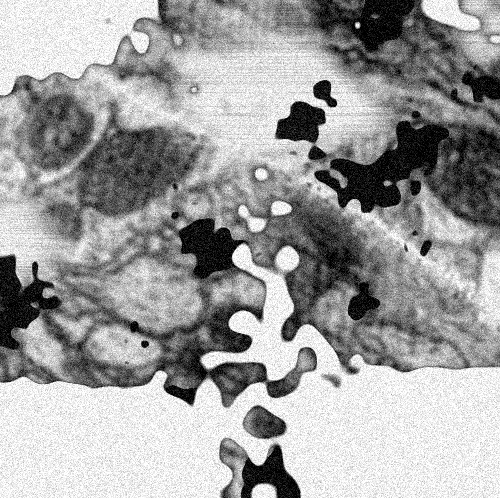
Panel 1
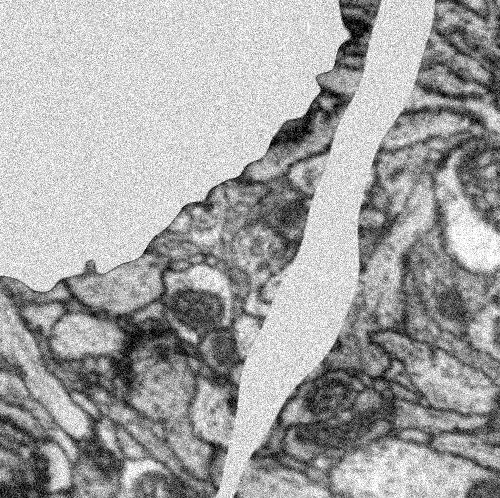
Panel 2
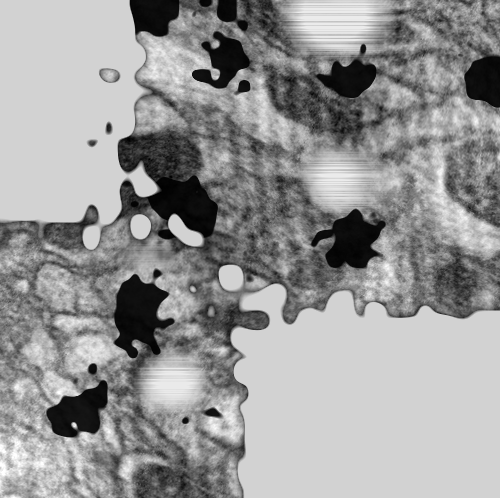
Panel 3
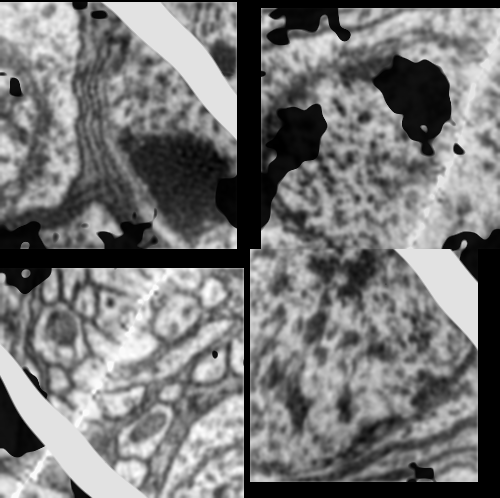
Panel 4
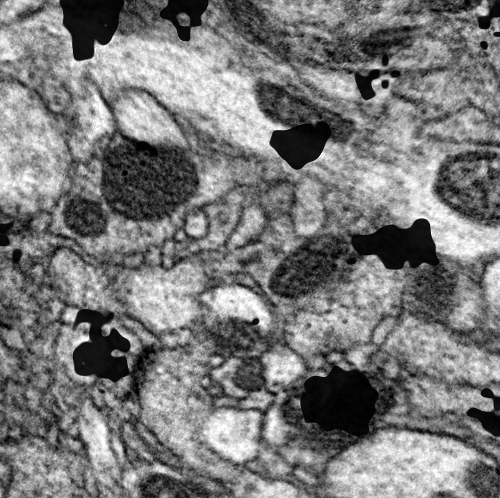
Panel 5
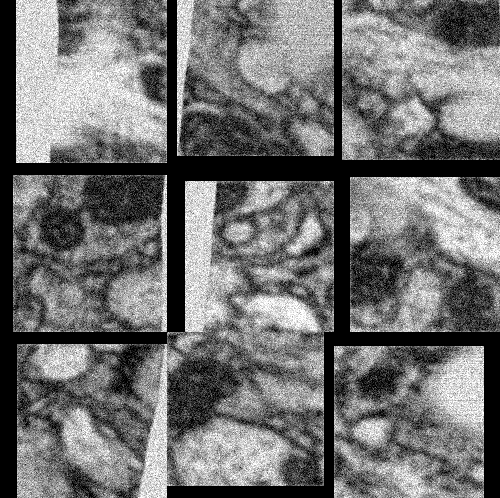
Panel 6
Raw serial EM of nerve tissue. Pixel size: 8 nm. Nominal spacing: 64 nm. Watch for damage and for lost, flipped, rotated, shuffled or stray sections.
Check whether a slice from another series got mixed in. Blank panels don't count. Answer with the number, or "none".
4

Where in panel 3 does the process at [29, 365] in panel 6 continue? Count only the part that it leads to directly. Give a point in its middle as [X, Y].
[87, 351]

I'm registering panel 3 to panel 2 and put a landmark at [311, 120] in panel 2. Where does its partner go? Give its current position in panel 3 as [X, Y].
[345, 137]

